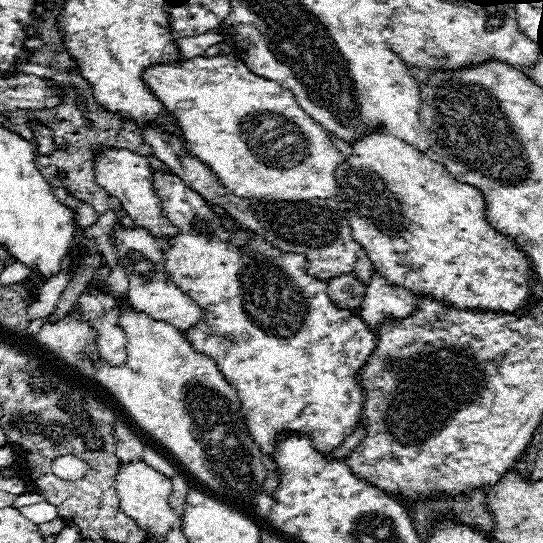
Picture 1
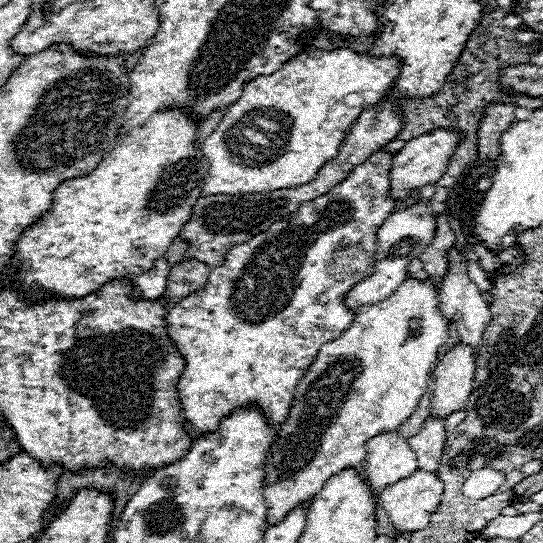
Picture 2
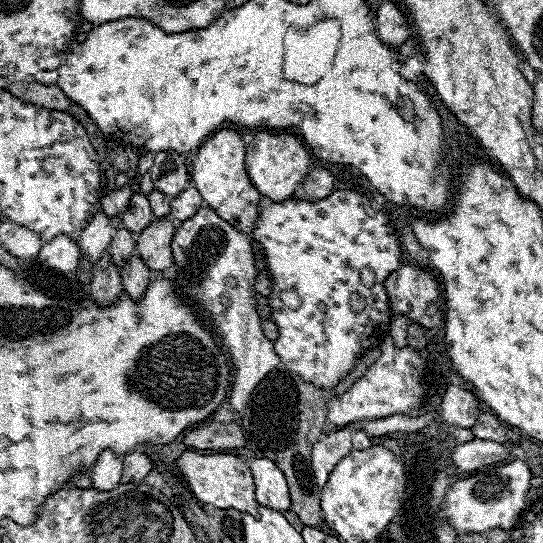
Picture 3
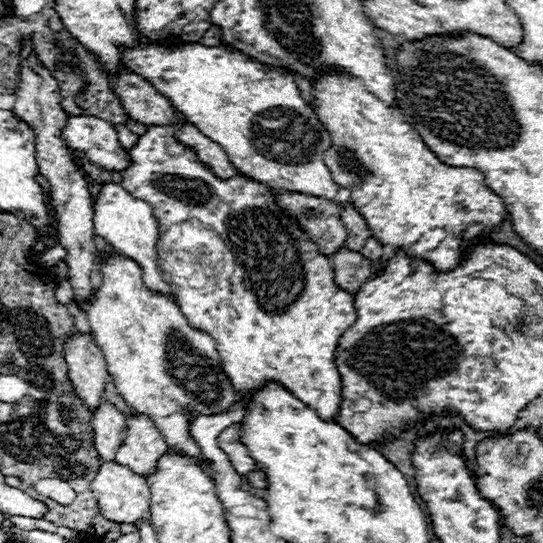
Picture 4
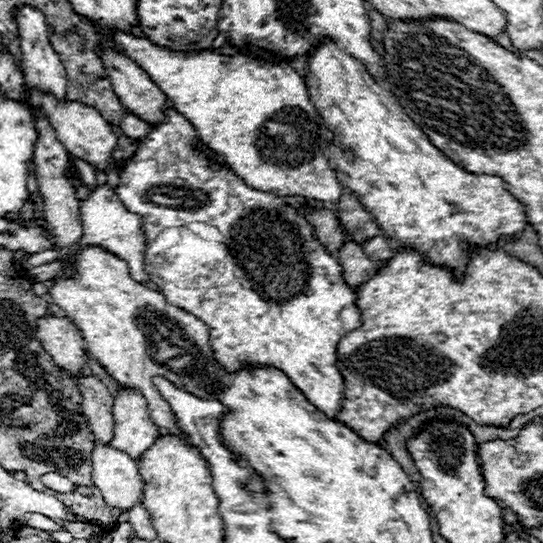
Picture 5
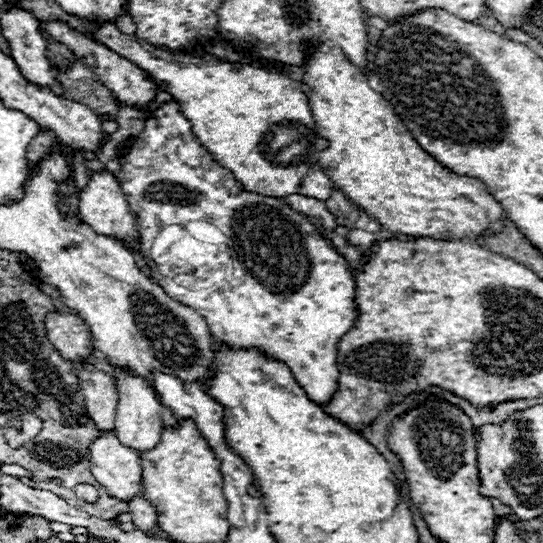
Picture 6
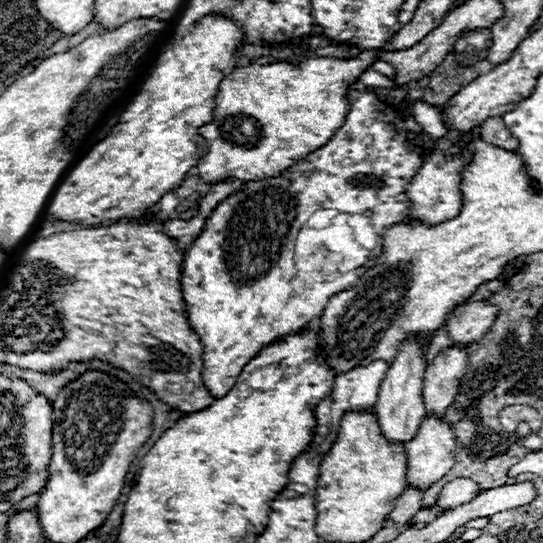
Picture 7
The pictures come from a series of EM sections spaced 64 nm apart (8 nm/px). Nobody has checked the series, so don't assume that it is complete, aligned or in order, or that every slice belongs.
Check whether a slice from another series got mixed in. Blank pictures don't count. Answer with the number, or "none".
3

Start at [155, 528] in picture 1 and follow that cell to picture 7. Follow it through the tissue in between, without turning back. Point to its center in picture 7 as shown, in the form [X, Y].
[430, 457]

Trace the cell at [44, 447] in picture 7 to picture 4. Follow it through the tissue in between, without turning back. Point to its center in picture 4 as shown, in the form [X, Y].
[526, 480]

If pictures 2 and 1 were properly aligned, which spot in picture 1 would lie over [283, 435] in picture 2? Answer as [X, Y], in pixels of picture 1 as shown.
[249, 449]

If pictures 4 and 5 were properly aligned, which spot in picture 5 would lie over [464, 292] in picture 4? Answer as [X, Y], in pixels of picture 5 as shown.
[474, 314]

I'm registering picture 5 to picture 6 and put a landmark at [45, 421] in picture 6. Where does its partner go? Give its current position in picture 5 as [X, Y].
[40, 420]

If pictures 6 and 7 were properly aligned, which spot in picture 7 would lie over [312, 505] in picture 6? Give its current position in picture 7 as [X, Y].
[222, 495]

